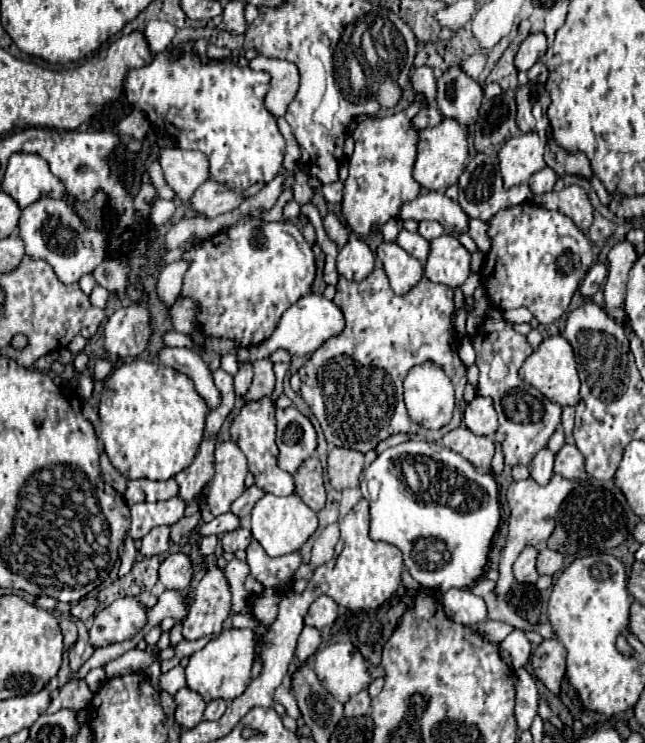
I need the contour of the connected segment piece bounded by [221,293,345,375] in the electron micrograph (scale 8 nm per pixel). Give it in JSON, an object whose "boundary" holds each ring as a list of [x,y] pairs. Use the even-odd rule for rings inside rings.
{"boundary":[[[307,293],[303,295],[295,305],[291,305],[283,317],[279,319],[277,323],[277,329],[273,331],[273,335],[269,339],[265,339],[265,343],[257,345],[257,347],[247,347],[247,349],[239,349],[237,353],[229,353],[229,355],[223,355],[221,357],[221,369],[235,375],[241,367],[241,363],[249,361],[249,363],[255,363],[259,359],[267,359],[273,351],[277,349],[287,349],[289,353],[293,355],[299,355],[299,357],[307,357],[311,355],[315,349],[319,349],[329,337],[337,335],[339,331],[343,331],[345,327],[345,321],[343,321],[343,313],[341,309],[325,299],[323,295],[315,295],[315,293]]]}

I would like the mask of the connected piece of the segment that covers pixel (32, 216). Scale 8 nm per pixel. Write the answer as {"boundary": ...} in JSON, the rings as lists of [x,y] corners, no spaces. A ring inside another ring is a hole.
{"boundary":[[[43,197],[21,211],[19,235],[25,243],[25,255],[31,259],[45,259],[61,283],[77,283],[85,273],[93,273],[109,249],[109,241],[103,231],[87,229],[65,201],[49,197]]]}

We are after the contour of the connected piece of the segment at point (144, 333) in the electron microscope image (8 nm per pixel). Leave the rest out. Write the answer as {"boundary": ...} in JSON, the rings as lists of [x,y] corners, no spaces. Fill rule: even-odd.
{"boundary":[[[133,305],[137,313],[113,313],[103,325],[103,347],[109,355],[137,357],[151,335],[147,305]]]}

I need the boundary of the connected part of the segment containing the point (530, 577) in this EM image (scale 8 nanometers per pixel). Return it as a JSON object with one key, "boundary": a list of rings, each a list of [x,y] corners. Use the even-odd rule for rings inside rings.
{"boundary":[[[529,545],[521,551],[521,555],[517,557],[515,565],[513,565],[513,573],[515,573],[515,579],[519,583],[535,583],[537,581],[537,569],[535,569],[535,561],[537,561],[537,547]]]}

